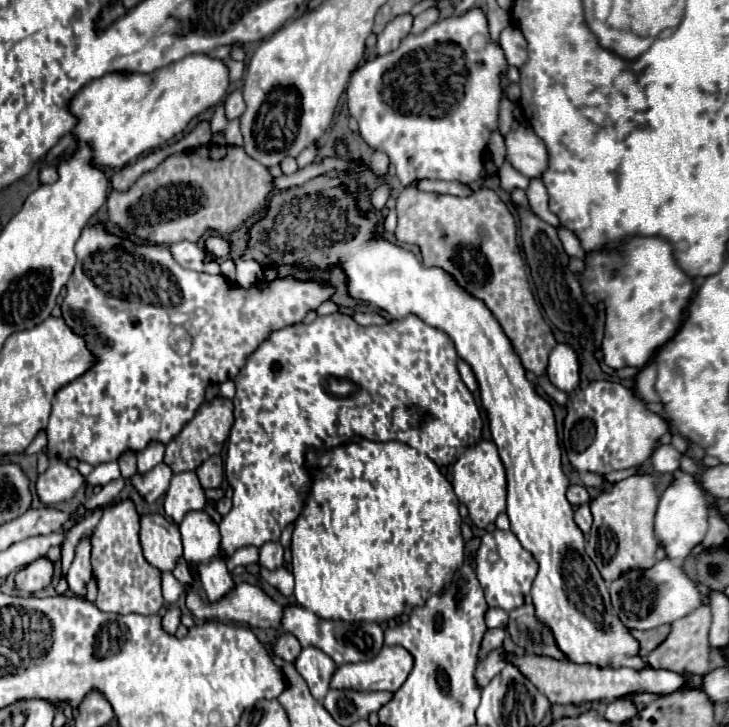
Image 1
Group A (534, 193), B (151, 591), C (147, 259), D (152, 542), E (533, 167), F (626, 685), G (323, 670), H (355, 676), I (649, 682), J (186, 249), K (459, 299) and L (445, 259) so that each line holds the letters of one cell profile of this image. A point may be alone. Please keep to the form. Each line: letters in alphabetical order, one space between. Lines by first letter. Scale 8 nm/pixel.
A
B
C
D
E
F I
G
H
J
K
L

